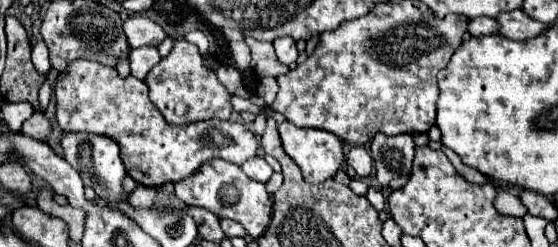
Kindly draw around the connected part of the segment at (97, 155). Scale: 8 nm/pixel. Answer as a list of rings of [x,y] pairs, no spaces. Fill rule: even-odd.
[[[64,133],[62,135],[62,149],[64,149],[64,159],[78,171],[82,177],[84,185],[92,187],[98,197],[116,201],[122,197],[122,177],[126,175],[126,169],[120,161],[120,147],[114,139],[106,135],[94,135],[94,133]]]

